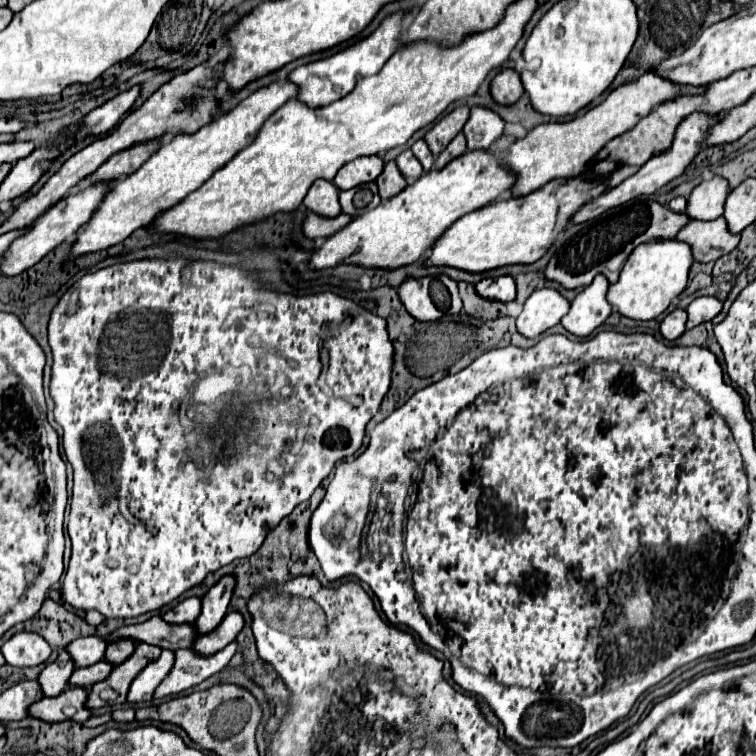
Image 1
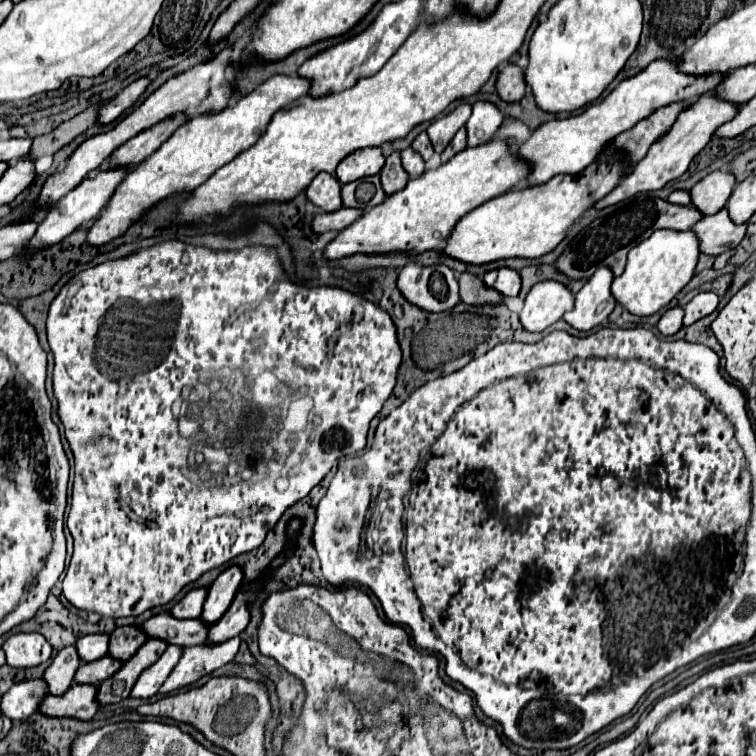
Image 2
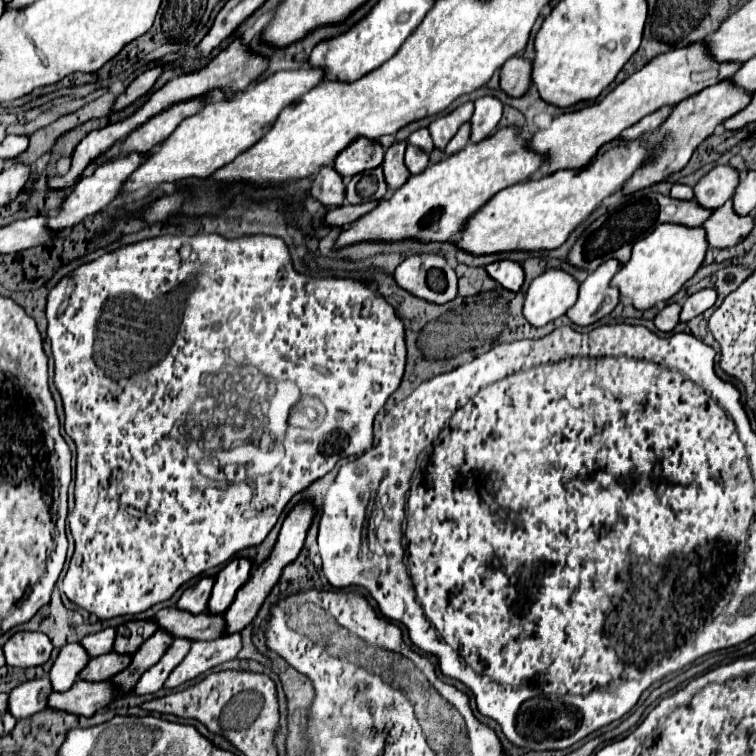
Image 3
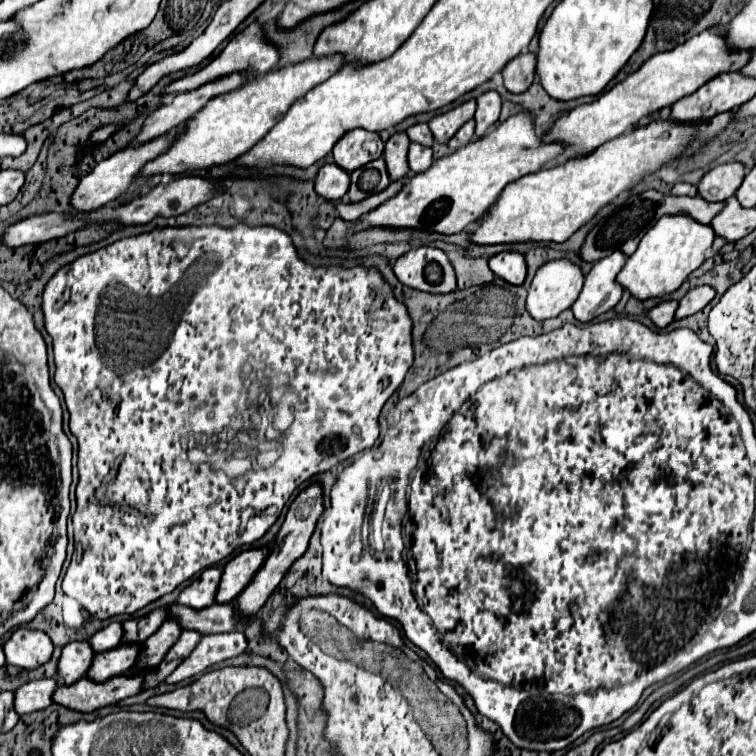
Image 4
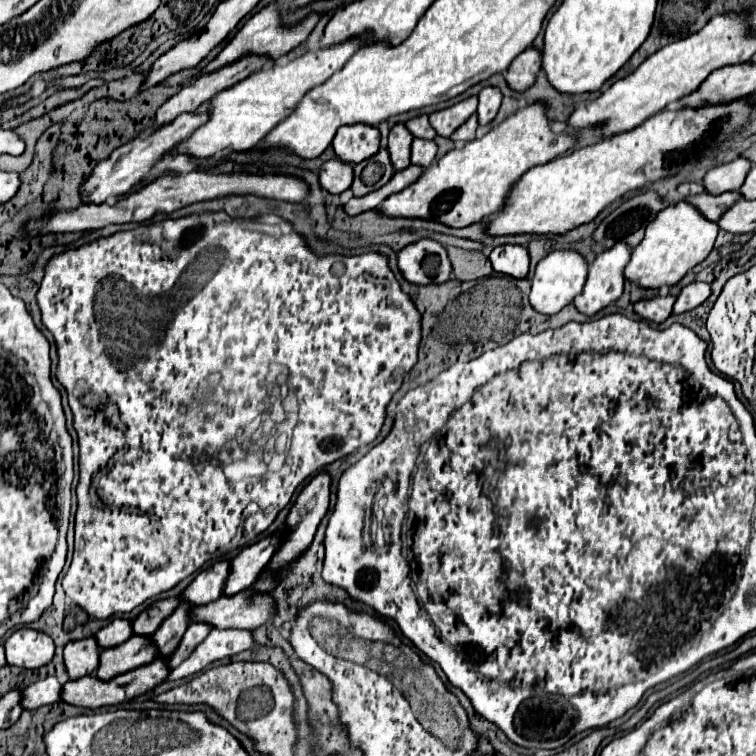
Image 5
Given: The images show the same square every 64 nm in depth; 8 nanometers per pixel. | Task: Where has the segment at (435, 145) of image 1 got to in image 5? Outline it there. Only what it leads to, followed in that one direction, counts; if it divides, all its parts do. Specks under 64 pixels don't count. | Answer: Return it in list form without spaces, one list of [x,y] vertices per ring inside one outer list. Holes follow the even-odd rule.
[[[470,96],[466,100],[460,100],[456,104],[448,106],[448,108],[432,112],[430,114],[430,124],[438,134],[450,136],[460,124],[464,124],[476,112],[476,106],[478,106],[478,98]]]

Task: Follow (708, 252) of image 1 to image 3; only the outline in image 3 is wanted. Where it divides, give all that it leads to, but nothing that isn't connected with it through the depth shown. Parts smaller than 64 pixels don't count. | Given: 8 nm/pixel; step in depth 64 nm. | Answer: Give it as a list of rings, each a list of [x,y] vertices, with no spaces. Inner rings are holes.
[[[728,200],[724,206],[720,206],[704,222],[704,230],[708,232],[708,242],[716,250],[730,248],[730,246],[742,242],[750,234],[752,228],[754,228],[754,216],[736,214],[732,200]]]

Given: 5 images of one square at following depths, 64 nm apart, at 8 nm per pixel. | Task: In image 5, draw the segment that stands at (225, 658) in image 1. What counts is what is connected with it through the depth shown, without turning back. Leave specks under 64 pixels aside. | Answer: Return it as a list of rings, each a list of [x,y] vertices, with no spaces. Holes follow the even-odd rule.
[[[214,628],[206,640],[196,646],[196,650],[190,654],[188,660],[184,660],[178,668],[174,668],[168,676],[168,680],[180,680],[186,676],[192,676],[200,670],[204,670],[206,666],[210,666],[212,662],[226,658],[226,656],[234,656],[242,650],[248,650],[254,646],[254,636],[252,630],[238,630],[238,628]]]

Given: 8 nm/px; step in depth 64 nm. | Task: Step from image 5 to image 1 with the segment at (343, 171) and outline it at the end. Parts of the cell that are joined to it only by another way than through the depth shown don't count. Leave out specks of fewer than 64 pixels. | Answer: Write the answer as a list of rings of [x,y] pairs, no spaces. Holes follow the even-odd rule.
[[[318,178],[304,196],[304,206],[320,216],[338,216],[342,210],[338,202],[338,188],[334,182]]]

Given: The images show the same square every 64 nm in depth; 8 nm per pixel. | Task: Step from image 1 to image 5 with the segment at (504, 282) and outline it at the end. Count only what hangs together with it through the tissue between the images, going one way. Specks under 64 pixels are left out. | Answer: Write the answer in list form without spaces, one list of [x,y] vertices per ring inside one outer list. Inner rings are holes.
[[[504,244],[504,246],[496,246],[492,250],[490,262],[492,262],[492,268],[500,274],[508,274],[508,276],[514,276],[514,278],[524,278],[528,274],[530,256],[528,256],[526,246]]]

